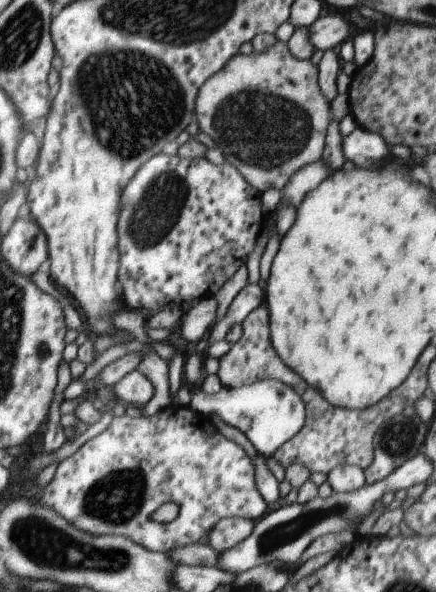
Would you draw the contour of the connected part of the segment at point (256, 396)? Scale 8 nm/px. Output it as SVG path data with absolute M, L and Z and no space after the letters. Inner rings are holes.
M258 380L241 387L223 387L214 394L192 391L190 403L187 405L193 411L209 416L220 414L229 426L237 428L251 442L256 454L268 459L271 454L289 438L297 434L303 426L305 408L301 398L278 380Z

